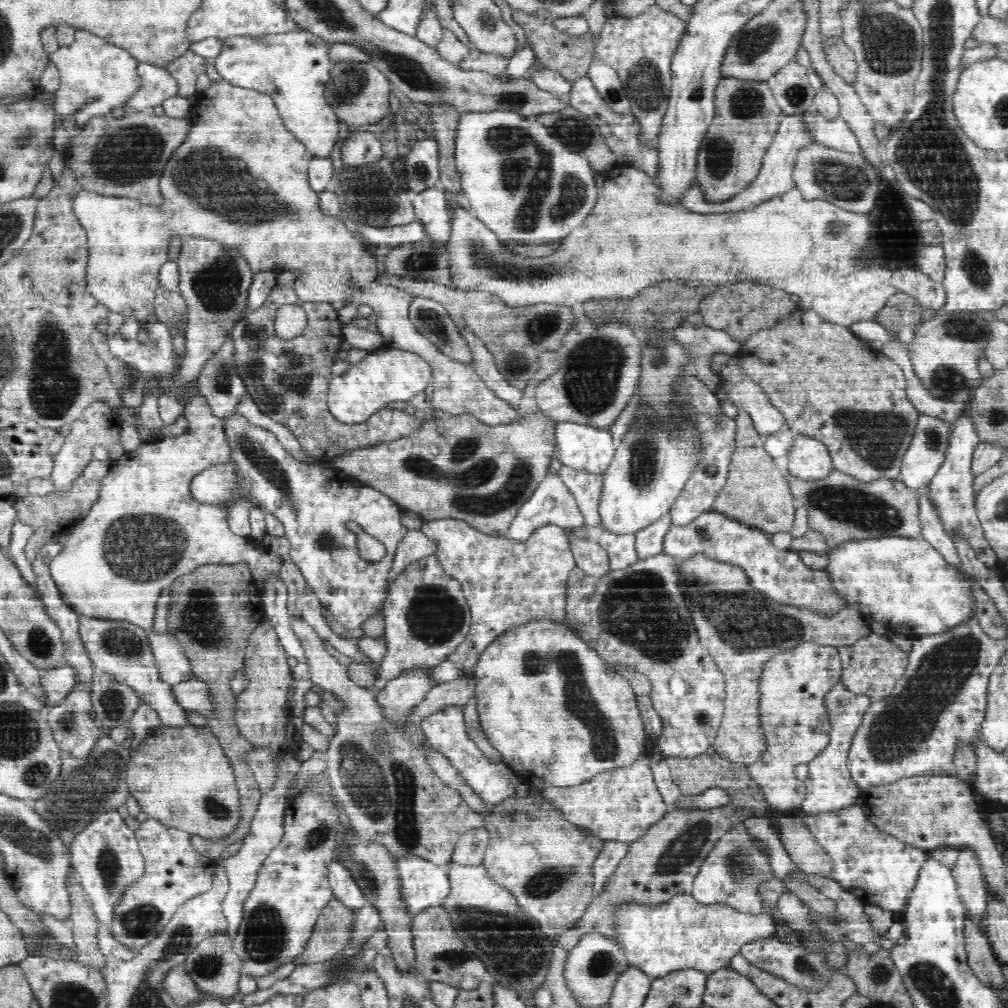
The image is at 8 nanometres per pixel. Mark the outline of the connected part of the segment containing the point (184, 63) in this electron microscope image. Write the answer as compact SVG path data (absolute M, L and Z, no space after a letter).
M188 50L180 58L177 58L173 64L170 64L166 70L178 79L178 83L180 83L179 95L189 97L195 92L198 78L208 74L208 68L214 67L214 59Z

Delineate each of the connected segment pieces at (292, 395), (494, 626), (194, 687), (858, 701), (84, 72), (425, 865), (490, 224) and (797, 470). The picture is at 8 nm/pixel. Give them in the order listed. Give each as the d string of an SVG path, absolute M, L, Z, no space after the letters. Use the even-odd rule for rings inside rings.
M280 280L255 315L242 319L233 330L237 345L236 366L240 368L254 401L267 416L284 423L295 434L307 457L325 462L406 436L419 428L422 420L420 415L410 416L386 407L358 425L340 422L330 415L327 406L327 390L332 376L330 365L340 350L341 330L339 311L332 303L301 301L293 284L282 284ZM284 304L301 304L308 313L307 328L301 336L292 339L277 336L275 314Z
M456 519L424 522L420 530L439 542L435 553L439 563L448 576L462 585L471 612L470 628L464 640L438 664L423 670L432 686L472 677L490 644L514 628L544 620L567 626L567 582L577 565L564 527L545 524L520 540L504 533L486 533Z
M194 678L184 679L182 682L169 685L173 701L182 709L209 713L209 700L205 693L205 686Z
M836 684L836 688L826 696L826 703L828 703L826 707L828 707L830 721L832 721L831 742L820 756L807 764L808 776L803 782L806 789L801 809L809 814L826 812L826 810L840 810L844 806L850 806L850 804L856 803L860 791L859 785L849 772L847 758L854 733L862 724L864 713L871 702L865 696L848 692L842 684Z
M77 29L74 44L50 53L50 62L58 70L60 87L55 92L59 119L74 118L81 129L90 119L123 108L142 86L139 63L125 50L91 32Z
M402 853L397 856L398 869L402 874L404 897L410 905L412 915L424 910L425 908L438 907L439 902L450 890L448 881L447 866L437 865L420 855L412 853Z
M514 109L462 111L455 130L454 162L459 174L460 192L468 198L476 218L500 239L518 244L544 244L562 239L588 218L597 203L599 172L594 170L588 157L564 146L536 116L524 116Z
M810 433L797 435L792 448L788 451L787 459L790 473L804 479L819 479L834 469L826 443Z

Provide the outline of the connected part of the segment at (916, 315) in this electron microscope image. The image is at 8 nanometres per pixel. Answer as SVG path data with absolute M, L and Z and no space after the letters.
M894 294L880 314L880 324L900 335L901 341L908 344L914 338L916 322L922 318L924 309L921 303L907 294Z

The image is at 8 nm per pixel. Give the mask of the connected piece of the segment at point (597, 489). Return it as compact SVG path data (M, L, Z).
M562 466L558 475L573 494L582 513L584 525L591 528L602 524L599 506L604 486L603 475L576 472L565 466Z

